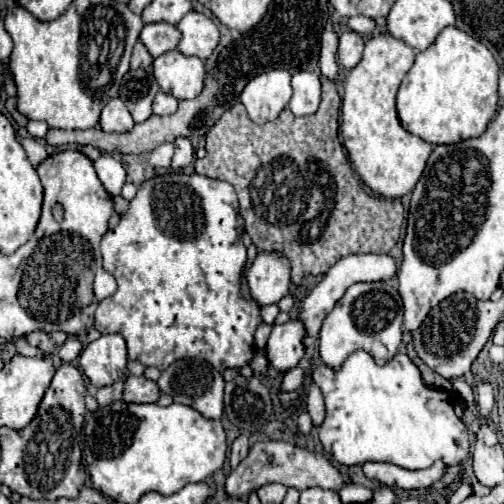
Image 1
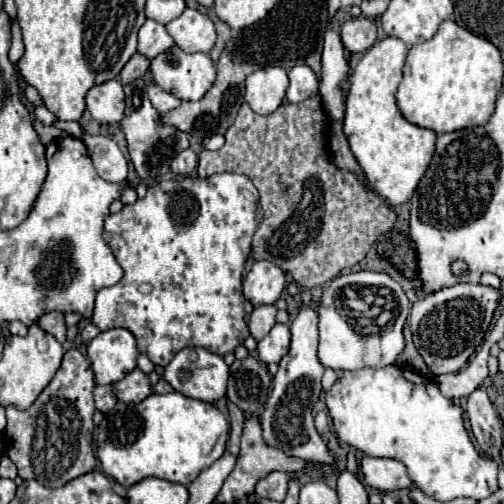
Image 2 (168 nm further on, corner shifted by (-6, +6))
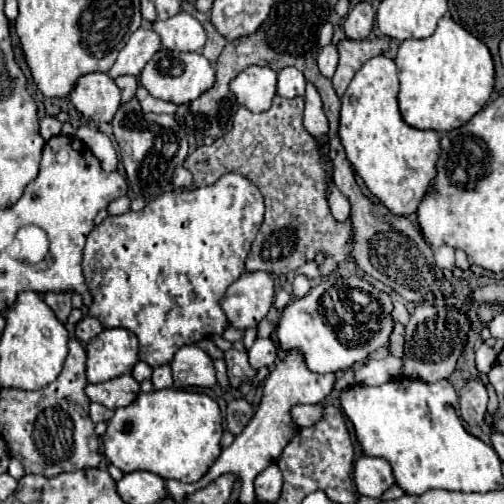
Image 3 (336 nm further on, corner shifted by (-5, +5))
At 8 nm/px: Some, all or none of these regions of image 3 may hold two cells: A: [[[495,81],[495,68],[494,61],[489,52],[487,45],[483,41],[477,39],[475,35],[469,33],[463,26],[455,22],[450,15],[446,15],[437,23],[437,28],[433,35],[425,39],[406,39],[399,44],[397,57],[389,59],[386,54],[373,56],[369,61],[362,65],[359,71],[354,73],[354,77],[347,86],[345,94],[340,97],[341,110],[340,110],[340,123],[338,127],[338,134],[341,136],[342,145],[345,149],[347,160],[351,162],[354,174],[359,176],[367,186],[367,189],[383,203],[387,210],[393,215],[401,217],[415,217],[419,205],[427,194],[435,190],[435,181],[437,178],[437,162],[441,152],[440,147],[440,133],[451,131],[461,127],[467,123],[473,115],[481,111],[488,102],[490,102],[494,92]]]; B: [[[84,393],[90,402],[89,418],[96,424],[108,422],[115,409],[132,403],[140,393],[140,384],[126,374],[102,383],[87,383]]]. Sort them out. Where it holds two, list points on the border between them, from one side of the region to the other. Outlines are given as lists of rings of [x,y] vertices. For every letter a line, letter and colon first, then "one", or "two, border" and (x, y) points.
A: two, border (394, 59), (399, 81), (397, 103), (402, 118), (415, 128), (432, 129), (439, 133)
B: two, border (90, 402), (99, 402), (113, 410)

